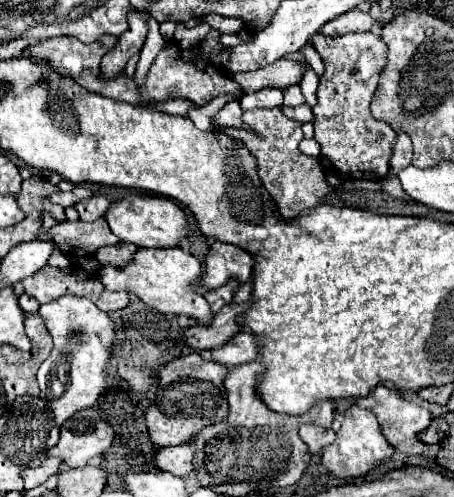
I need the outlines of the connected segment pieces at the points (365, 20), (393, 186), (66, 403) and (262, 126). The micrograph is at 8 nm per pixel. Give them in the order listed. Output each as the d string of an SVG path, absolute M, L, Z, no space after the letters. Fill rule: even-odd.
M352 9L344 15L338 15L336 19L328 21L324 27L322 27L322 33L324 35L330 35L330 37L336 37L336 35L346 35L346 33L360 33L360 31L370 31L372 27L376 25L376 21L368 15L368 13L362 13L358 9Z
M388 175L388 177L382 181L382 191L390 193L390 197L394 197L394 199L400 199L400 201L406 201L406 203L410 201L408 195L402 191L400 181L398 181L396 175Z
M64 295L52 303L40 305L40 317L44 319L44 325L54 341L50 357L38 369L40 399L52 409L56 425L62 427L62 423L76 411L92 407L106 389L104 371L114 341L114 323L110 315L100 311L92 301L72 295Z
M280 107L272 109L252 109L242 115L246 127L252 131L250 143L244 143L252 157L258 163L258 175L264 181L266 191L272 195L272 199L278 205L278 211L284 219L294 219L300 215L300 211L316 207L318 201L332 193L334 189L326 181L326 173L318 159L304 155L298 149L298 143L302 141L302 125L298 121L288 119Z

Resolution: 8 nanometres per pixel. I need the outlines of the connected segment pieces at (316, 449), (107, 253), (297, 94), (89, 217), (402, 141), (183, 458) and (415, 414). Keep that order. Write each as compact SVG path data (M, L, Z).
M302 425L300 427L300 437L310 447L312 453L320 453L324 447L332 445L332 441L336 439L334 435L336 433L332 429L322 429L318 425Z
M118 243L112 247L100 247L100 251L96 251L96 259L100 261L100 265L124 267L128 263L128 259L132 259L136 249L138 247L132 243Z
M292 85L290 89L284 91L284 107L296 107L296 105L302 105L304 103L304 95L300 91L300 85Z
M94 195L90 199L82 199L80 203L74 205L74 209L78 211L82 221L96 221L96 219L104 217L108 207L110 207L110 201L106 197L102 197L102 195Z
M398 135L396 145L394 145L394 153L390 159L392 173L400 173L404 167L408 167L410 159L412 159L412 141L408 135Z
M182 443L182 445L176 445L176 447L158 449L156 457L154 457L154 463L160 471L170 471L176 477L186 477L194 471L192 457L194 457L192 445Z
M378 385L372 395L374 395L374 399L376 399L376 403L374 403L374 407L372 407L372 413L376 415L376 419L378 419L380 427L382 427L384 437L388 439L388 443L390 443L396 451L404 451L404 453L408 453L408 455L422 455L422 453L426 453L428 449L430 449L432 453L438 451L436 445L426 445L426 443L422 443L422 441L416 437L416 435L418 435L422 429L426 429L426 427L430 425L430 421L432 421L430 411L428 411L426 407L420 407L420 405L416 405L416 403L410 403L410 401L402 399L398 393L394 393L392 389L388 389L388 387L384 387L384 385Z

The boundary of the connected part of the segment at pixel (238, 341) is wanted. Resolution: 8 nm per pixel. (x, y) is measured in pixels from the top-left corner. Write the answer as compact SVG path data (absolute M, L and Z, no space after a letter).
M240 331L238 335L234 335L234 339L230 339L228 343L224 343L222 347L212 349L212 361L226 365L226 367L236 367L242 363L250 363L258 359L258 339L248 333L248 331Z

